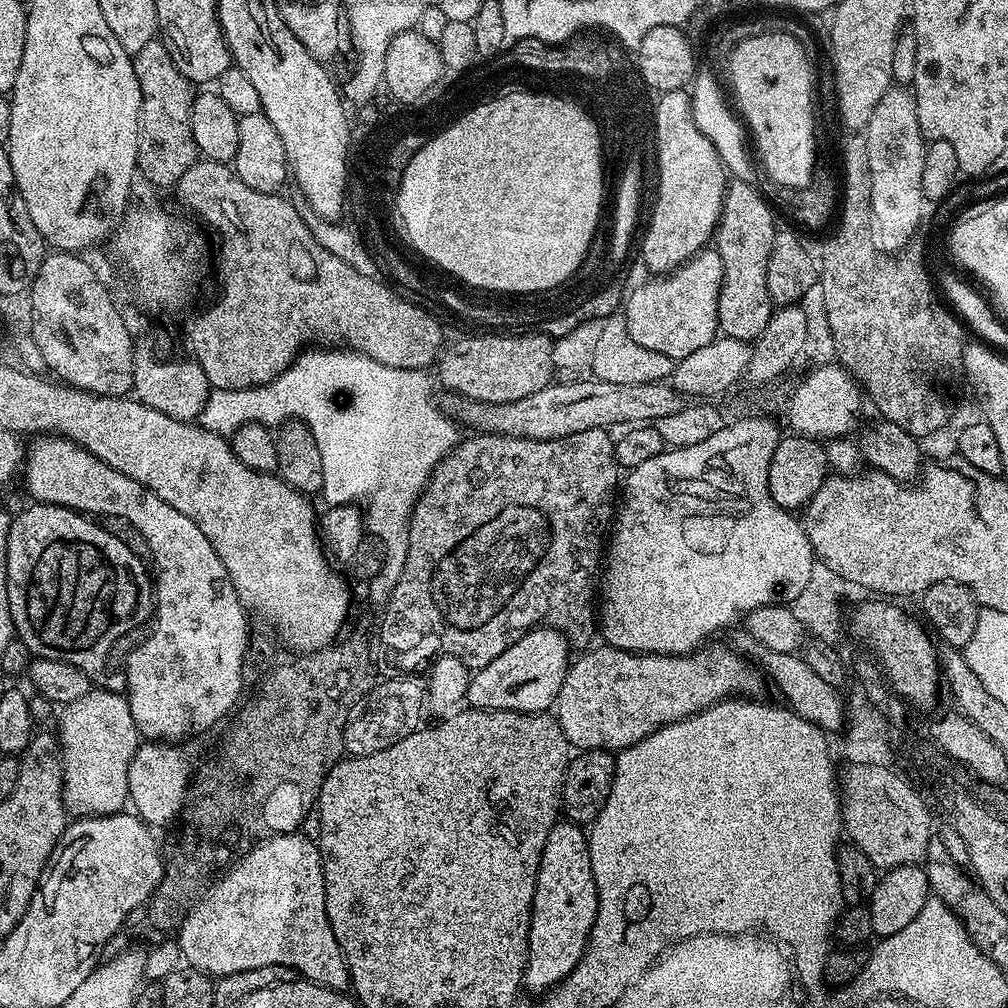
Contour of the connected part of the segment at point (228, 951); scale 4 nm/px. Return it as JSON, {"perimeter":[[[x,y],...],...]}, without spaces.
{"perimeter":[[[296,830],[279,835],[269,835],[245,851],[196,903],[194,914],[181,922],[178,943],[183,963],[216,978],[242,970],[258,970],[258,966],[290,966],[303,979],[323,988],[347,989],[348,964],[326,914],[324,867],[317,841]]]}

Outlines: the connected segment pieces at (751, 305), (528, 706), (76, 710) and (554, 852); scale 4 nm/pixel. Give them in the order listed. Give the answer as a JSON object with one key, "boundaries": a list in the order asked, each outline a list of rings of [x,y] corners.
{"boundaries":[[[[735,179],[725,187],[720,222],[714,233],[714,247],[722,258],[724,271],[718,298],[719,331],[745,342],[754,342],[759,338],[774,311],[772,299],[766,290],[766,262],[770,246],[774,246],[778,223],[772,217],[773,205],[765,199],[761,189],[756,187],[755,183]]],[[[537,626],[518,638],[514,646],[502,650],[494,662],[475,669],[466,685],[467,703],[474,708],[489,708],[503,712],[544,714],[556,703],[558,690],[568,673],[570,645],[557,628]]],[[[91,687],[87,694],[59,711],[57,722],[65,809],[78,818],[108,816],[121,811],[129,801],[129,766],[140,745],[127,697]]],[[[558,822],[546,838],[538,882],[532,903],[532,921],[528,935],[528,964],[524,968],[523,987],[547,993],[562,983],[578,966],[588,945],[598,914],[598,890],[590,862],[585,829],[579,824]]]]}

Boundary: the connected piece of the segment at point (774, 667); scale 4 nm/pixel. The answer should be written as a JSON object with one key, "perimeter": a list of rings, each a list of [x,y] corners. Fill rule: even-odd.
{"perimeter":[[[738,628],[733,631],[731,645],[741,655],[752,659],[761,671],[780,688],[789,707],[797,716],[806,718],[811,724],[818,725],[825,732],[833,734],[841,731],[843,724],[843,704],[841,697],[829,688],[826,676],[818,674],[808,663],[807,659],[800,659],[799,655],[792,653],[781,654],[776,650],[770,650],[762,642],[758,642],[748,631]],[[735,633],[735,634],[734,634]],[[808,662],[808,663],[807,663]]]}

